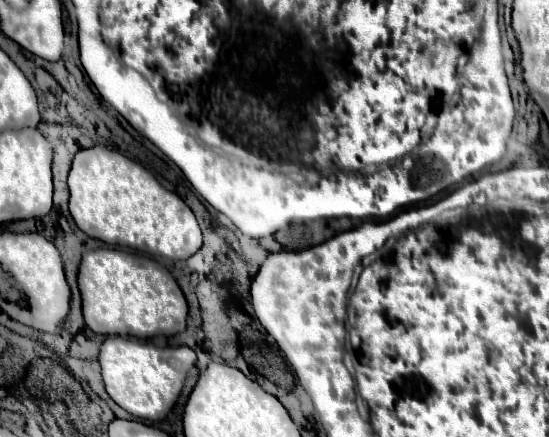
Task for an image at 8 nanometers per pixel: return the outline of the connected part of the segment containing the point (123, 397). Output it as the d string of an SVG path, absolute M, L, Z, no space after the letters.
M108 337L104 343L102 343L102 349L100 349L100 357L98 357L98 363L102 367L102 379L104 379L104 385L106 385L106 393L122 407L126 409L128 413L132 413L134 417L140 417L140 419L148 419L148 421L160 421L164 419L172 407L176 405L178 397L180 397L180 391L184 387L184 381L186 381L186 375L188 371L196 365L196 353L190 349L190 347L154 347L150 343L144 343L144 341L138 341L138 339L124 339L124 337Z

